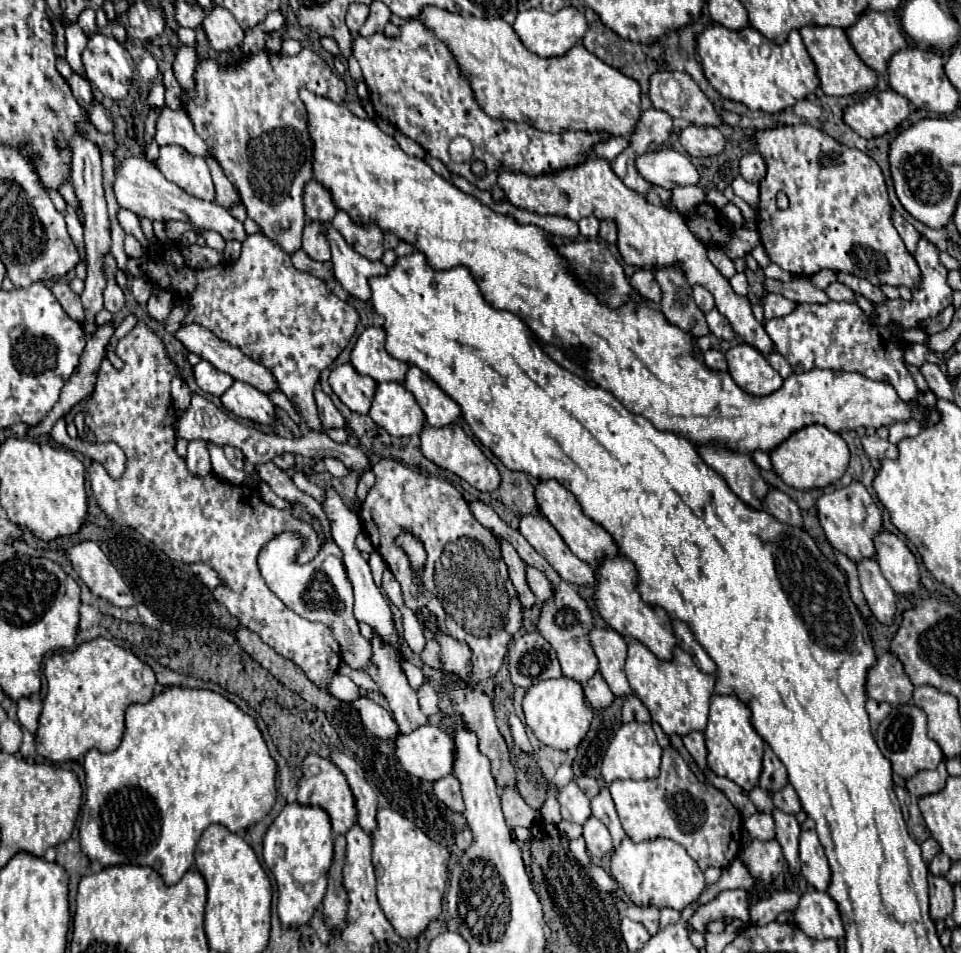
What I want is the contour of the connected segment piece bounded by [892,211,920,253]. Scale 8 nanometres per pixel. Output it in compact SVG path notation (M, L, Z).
M898 211L892 213L892 221L894 221L894 227L896 227L896 231L900 233L900 237L902 237L906 249L908 249L910 253L914 253L914 251L916 251L916 245L918 245L918 239L920 239L920 233L918 233Z

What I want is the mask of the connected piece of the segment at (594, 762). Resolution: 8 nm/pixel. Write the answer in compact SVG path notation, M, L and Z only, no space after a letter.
M616 697L612 707L606 711L596 711L592 719L592 727L586 735L586 739L578 747L578 755L572 763L574 769L574 779L580 775L588 775L594 779L600 779L600 763L604 757L604 751L608 749L608 743L612 735L620 729L622 719L620 719L620 707L624 703L624 697Z

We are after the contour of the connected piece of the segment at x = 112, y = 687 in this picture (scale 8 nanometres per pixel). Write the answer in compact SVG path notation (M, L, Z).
M102 637L86 641L78 645L74 651L54 653L44 665L44 675L48 681L48 695L44 699L44 709L42 709L40 725L36 731L36 751L38 755L54 763L78 759L86 755L90 749L98 749L102 753L114 751L120 745L124 735L126 707L132 703L150 701L156 689L156 675L146 661L138 659L130 649Z

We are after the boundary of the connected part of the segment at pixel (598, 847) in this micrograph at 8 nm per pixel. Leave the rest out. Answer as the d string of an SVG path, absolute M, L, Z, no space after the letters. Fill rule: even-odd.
M590 817L584 825L584 839L586 839L586 849L592 857L606 857L612 853L612 839L604 823L600 823L596 817Z

